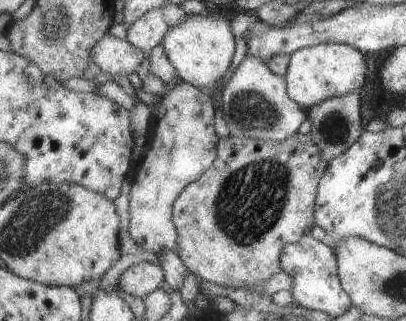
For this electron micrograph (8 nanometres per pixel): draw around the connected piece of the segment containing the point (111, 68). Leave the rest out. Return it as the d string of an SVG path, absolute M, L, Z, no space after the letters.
M107 34L93 49L93 61L102 67L102 72L107 72L109 79L116 77L138 74L138 69L147 54L142 48L133 43Z

